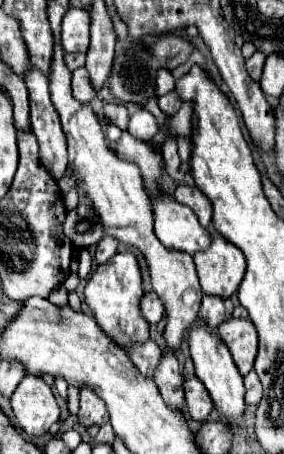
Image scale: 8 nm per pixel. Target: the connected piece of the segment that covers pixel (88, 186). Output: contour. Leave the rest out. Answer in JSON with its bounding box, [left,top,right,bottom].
[49,43,203,351]

